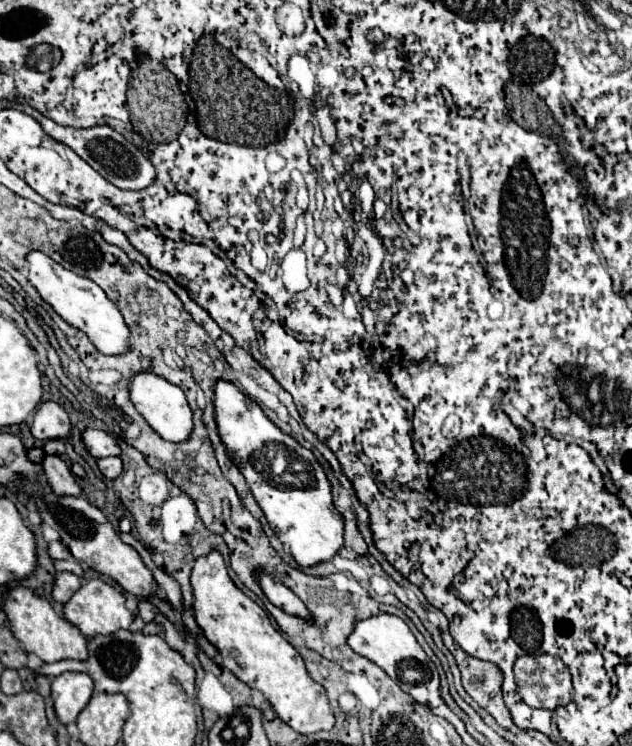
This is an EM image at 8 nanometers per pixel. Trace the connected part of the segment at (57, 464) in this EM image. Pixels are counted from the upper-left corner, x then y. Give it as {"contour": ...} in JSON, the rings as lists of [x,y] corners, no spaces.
{"contour":[[[43,455],[43,471],[47,475],[49,485],[55,489],[55,493],[67,493],[67,495],[79,495],[81,489],[75,483],[69,467],[65,461],[57,455]]]}

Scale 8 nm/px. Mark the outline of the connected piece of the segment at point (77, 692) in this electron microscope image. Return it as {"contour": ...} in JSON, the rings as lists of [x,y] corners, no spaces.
{"contour":[[[63,673],[53,679],[51,695],[57,719],[67,725],[77,719],[93,693],[93,679],[87,673]]]}

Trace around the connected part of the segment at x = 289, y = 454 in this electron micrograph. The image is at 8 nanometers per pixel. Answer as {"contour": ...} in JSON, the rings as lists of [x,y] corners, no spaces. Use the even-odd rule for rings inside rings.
{"contour":[[[215,381],[213,409],[221,443],[229,459],[247,479],[277,539],[301,567],[329,561],[343,545],[343,517],[333,507],[331,485],[313,453],[275,427],[261,407],[231,381]]]}

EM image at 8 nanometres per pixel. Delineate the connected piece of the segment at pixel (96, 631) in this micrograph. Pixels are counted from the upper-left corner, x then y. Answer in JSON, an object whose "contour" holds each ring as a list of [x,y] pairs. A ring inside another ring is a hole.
{"contour":[[[95,577],[95,579],[85,581],[79,587],[79,591],[67,601],[67,605],[63,607],[63,617],[69,623],[73,623],[85,637],[95,637],[95,635],[111,635],[119,629],[129,629],[133,621],[133,611],[127,609],[125,597],[119,589]]]}

